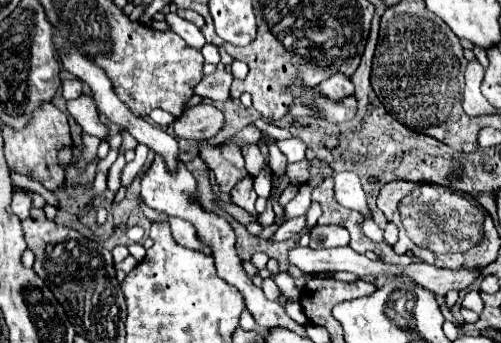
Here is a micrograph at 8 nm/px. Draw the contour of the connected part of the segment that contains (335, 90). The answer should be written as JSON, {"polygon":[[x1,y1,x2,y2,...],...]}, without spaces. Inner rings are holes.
{"polygon":[[332,74,332,78,318,84,318,90,320,90,320,94,324,94,324,96,328,96,332,100,340,100,344,96,354,94,352,80,348,76,344,76,344,74]]}

